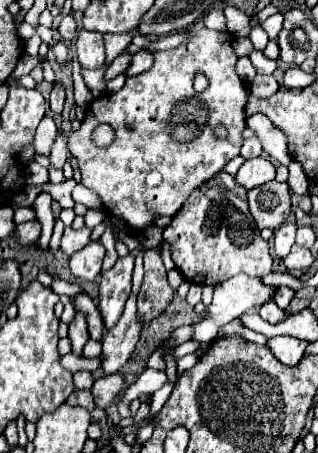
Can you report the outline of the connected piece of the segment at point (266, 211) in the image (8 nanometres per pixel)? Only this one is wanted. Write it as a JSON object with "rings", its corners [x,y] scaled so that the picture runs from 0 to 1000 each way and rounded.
{"rings":[[[858,395],[833,408],[814,408],[808,417],[777,422],[777,435],[789,475],[814,506],[871,506],[903,488],[915,466],[903,404],[877,404]]]}

